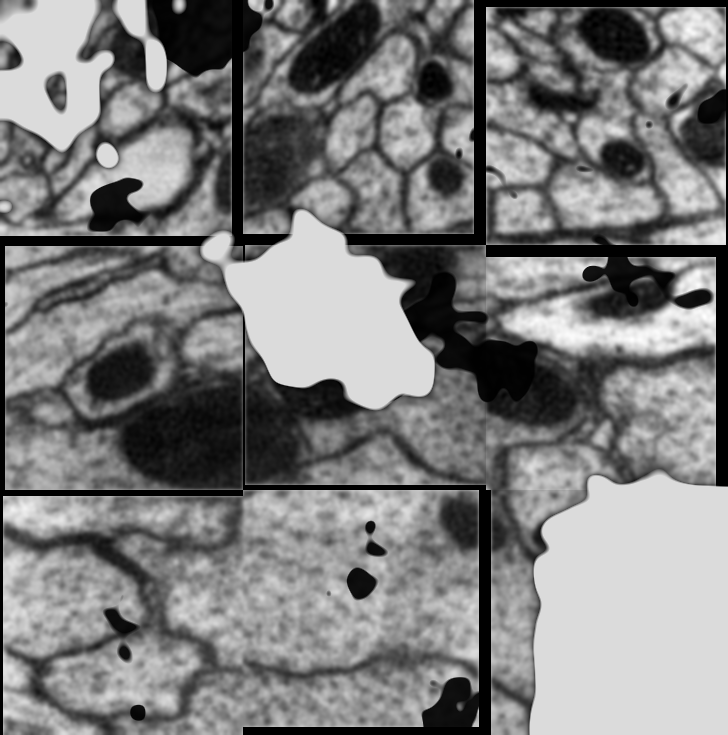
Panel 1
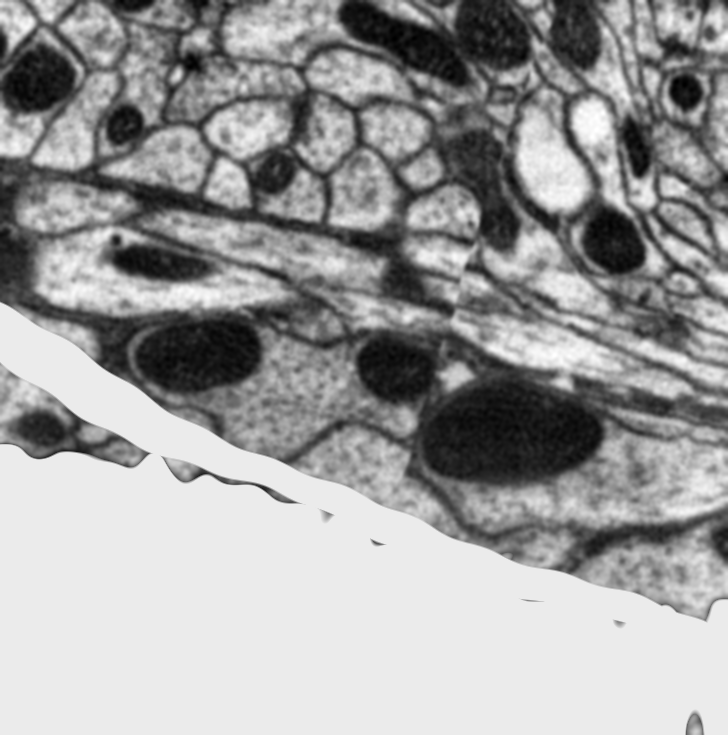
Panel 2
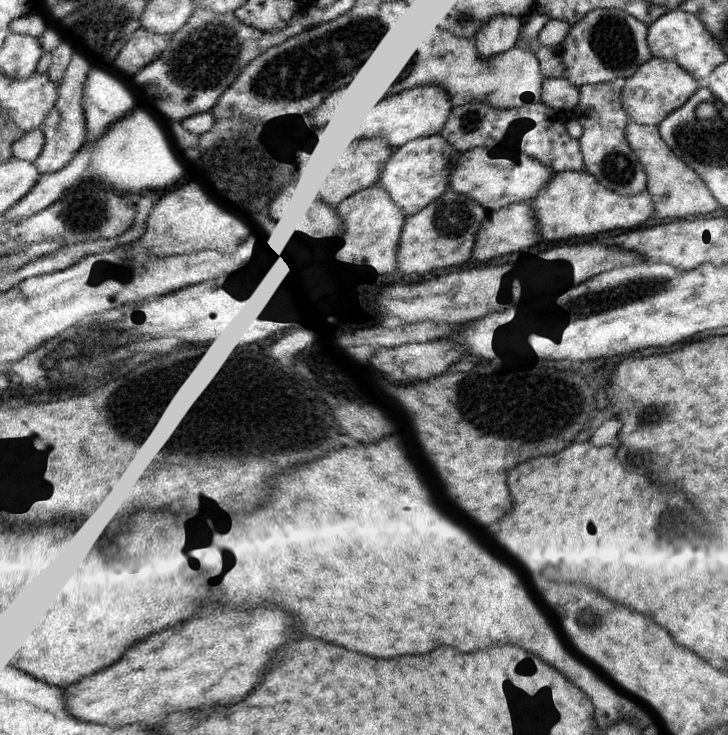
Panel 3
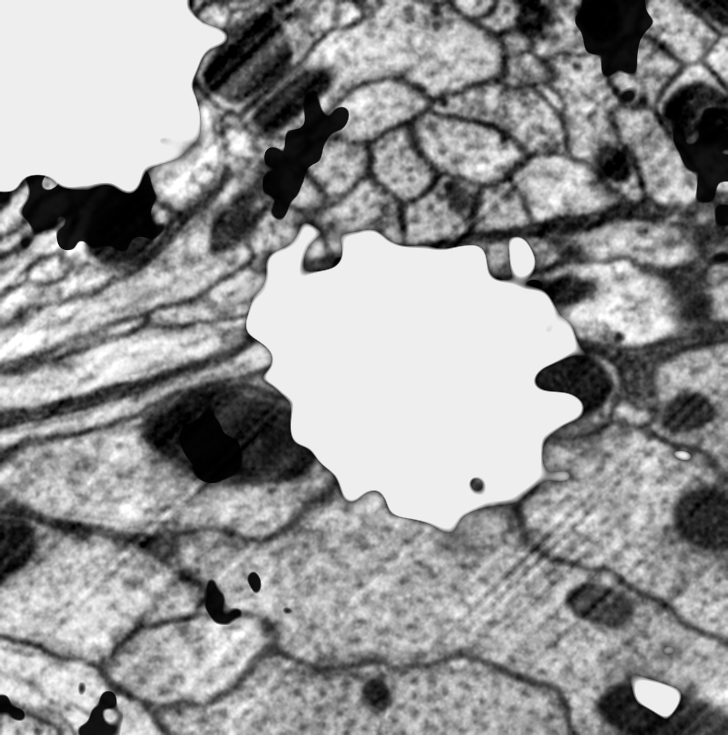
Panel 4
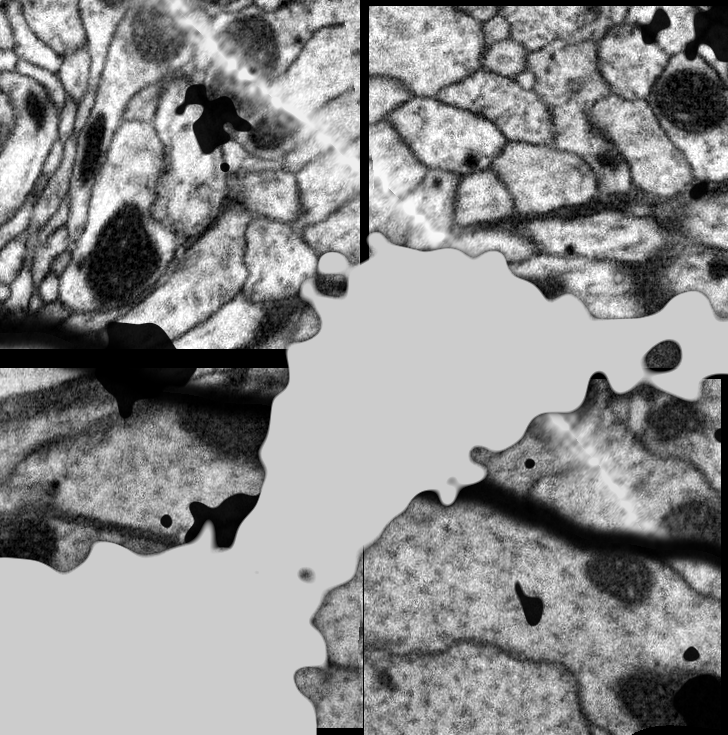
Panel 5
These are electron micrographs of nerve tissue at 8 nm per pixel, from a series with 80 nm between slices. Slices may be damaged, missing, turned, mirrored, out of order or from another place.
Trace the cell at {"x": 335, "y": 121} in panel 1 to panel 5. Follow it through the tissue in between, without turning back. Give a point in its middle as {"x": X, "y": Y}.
{"x": 327, "y": 184}

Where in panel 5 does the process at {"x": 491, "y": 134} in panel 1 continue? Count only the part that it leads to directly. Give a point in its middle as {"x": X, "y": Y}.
{"x": 447, "y": 139}

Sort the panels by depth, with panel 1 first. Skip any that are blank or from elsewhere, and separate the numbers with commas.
1, 3, 2, 4, 5

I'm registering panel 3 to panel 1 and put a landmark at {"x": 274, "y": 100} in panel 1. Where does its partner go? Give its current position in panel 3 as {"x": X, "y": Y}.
{"x": 240, "y": 102}

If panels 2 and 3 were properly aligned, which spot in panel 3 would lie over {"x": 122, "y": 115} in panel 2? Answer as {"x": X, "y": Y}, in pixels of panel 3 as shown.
{"x": 619, "y": 165}

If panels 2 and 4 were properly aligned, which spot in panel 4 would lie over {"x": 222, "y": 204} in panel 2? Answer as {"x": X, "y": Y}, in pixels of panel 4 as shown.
{"x": 515, "y": 229}

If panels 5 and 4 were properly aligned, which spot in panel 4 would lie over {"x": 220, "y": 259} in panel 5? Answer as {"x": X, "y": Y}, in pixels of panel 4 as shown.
{"x": 223, "y": 232}

